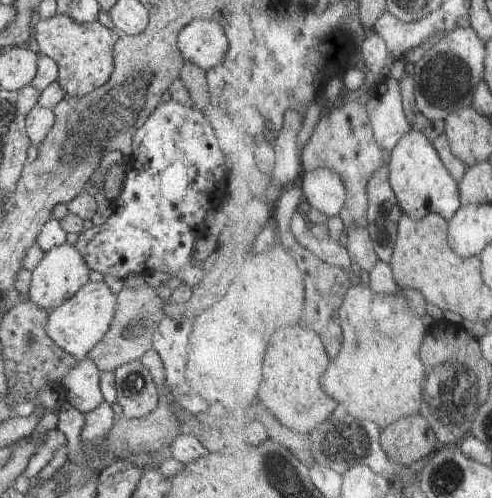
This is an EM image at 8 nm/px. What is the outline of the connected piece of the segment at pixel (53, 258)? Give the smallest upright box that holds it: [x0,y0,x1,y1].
[27,243,89,310]

